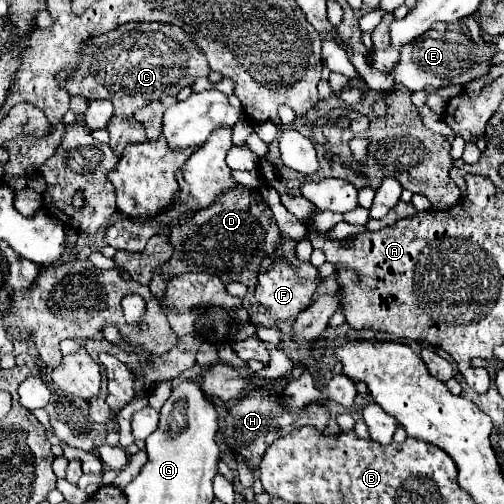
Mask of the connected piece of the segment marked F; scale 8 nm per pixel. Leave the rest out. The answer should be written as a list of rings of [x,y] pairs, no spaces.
[[[284,238],[284,244],[272,256],[268,256],[264,260],[262,276],[258,276],[258,284],[256,284],[256,292],[254,292],[258,304],[264,306],[270,312],[270,316],[280,322],[296,318],[302,310],[306,310],[308,304],[312,302],[312,294],[314,294],[316,286],[320,284],[316,268],[312,264],[302,264],[300,260],[296,260],[294,246],[296,246],[296,242]]]

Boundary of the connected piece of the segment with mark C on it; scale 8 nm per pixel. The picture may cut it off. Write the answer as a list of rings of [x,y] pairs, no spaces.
[[[128,22],[128,24],[112,30],[110,36],[98,36],[96,40],[88,40],[82,48],[82,54],[84,54],[84,60],[80,62],[80,68],[76,68],[76,72],[72,72],[72,76],[60,74],[64,88],[68,88],[68,92],[72,96],[84,96],[88,100],[92,100],[92,98],[112,100],[112,104],[116,108],[114,114],[120,118],[130,118],[138,108],[146,106],[146,102],[160,100],[162,96],[176,96],[182,88],[190,86],[198,76],[210,74],[206,56],[200,52],[198,44],[176,24]]]

